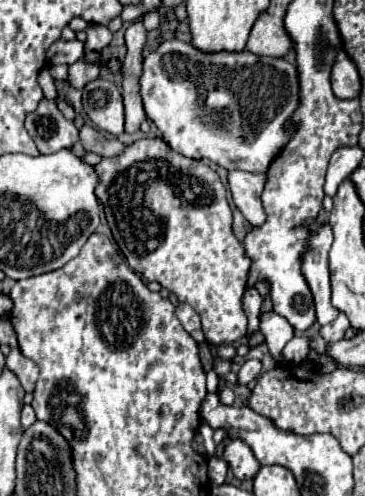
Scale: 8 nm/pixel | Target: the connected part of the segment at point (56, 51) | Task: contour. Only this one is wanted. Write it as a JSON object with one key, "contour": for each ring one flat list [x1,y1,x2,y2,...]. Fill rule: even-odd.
{"contour":[[56,41,56,45,52,45,52,49,48,51,48,61,50,65,58,65,58,63,66,63,72,65,76,61,80,61,82,57,88,57,84,51,84,43,80,41]]}

